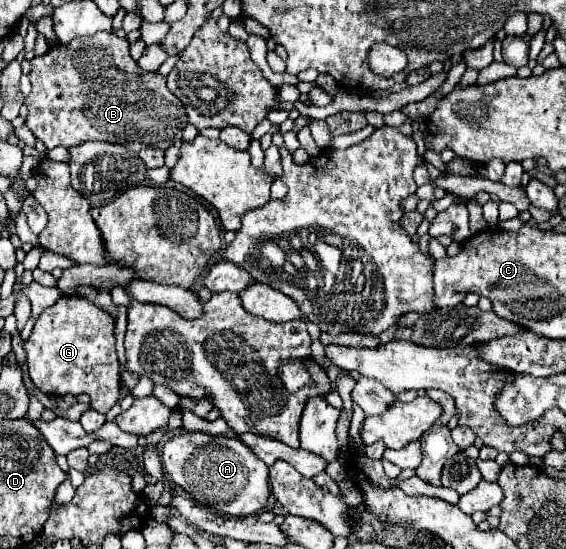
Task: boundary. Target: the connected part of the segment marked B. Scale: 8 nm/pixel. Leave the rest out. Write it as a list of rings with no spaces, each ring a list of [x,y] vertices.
[[[50,17],[38,19],[36,29],[46,35],[50,49],[46,55],[32,59],[32,71],[28,75],[32,91],[24,103],[28,107],[26,125],[38,139],[42,139],[46,149],[54,149],[56,145],[72,147],[84,141],[110,141],[126,145],[132,151],[140,151],[142,147],[168,149],[170,145],[182,143],[182,131],[188,125],[184,105],[180,105],[178,97],[168,91],[160,73],[144,73],[136,65],[128,53],[126,39],[120,39],[114,33],[96,33],[92,37],[76,37],[68,45],[60,45],[56,43]]]

